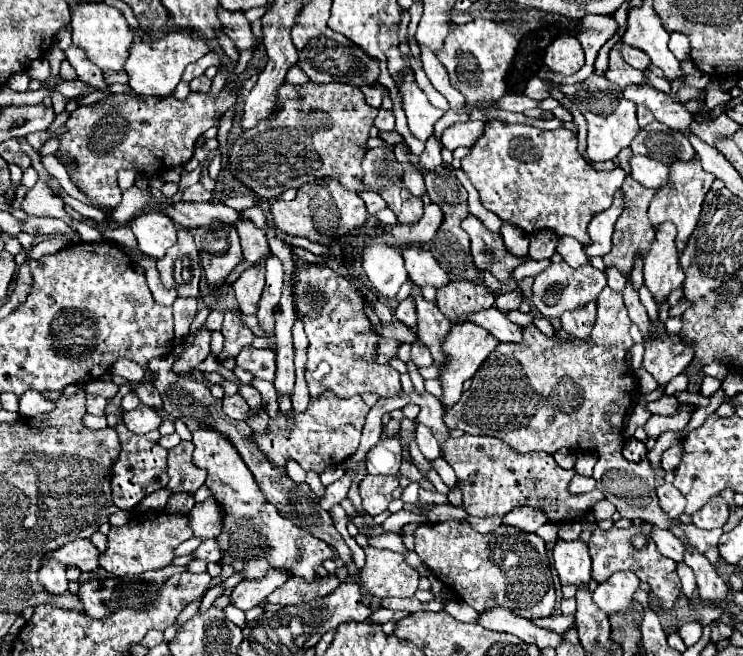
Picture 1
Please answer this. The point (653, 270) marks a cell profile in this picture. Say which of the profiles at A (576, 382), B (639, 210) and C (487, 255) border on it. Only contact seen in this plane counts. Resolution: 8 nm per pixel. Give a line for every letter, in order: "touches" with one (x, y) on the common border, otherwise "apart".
A: apart
B: touches (651, 243)
C: apart

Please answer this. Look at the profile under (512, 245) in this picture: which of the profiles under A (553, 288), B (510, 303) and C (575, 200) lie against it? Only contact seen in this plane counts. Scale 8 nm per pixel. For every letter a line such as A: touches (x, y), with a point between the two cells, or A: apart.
A: apart
B: apart
C: touches (516, 226)

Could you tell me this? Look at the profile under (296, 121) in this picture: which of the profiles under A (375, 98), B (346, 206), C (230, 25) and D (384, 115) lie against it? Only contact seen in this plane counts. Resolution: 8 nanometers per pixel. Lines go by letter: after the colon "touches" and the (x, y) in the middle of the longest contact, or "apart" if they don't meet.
A: touches (366, 101)
B: touches (331, 177)
C: apart
D: touches (375, 116)

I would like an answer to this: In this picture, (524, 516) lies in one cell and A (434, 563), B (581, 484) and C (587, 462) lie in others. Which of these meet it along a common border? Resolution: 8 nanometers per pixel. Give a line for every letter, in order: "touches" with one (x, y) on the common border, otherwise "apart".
A: touches (518, 527)
B: apart
C: apart

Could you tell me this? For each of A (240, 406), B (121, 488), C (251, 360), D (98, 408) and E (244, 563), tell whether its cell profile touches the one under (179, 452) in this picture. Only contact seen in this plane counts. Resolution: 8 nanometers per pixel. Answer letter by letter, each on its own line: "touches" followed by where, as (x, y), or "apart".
A: apart
B: touches (167, 469)
C: apart
D: apart
E: touches (197, 465)

